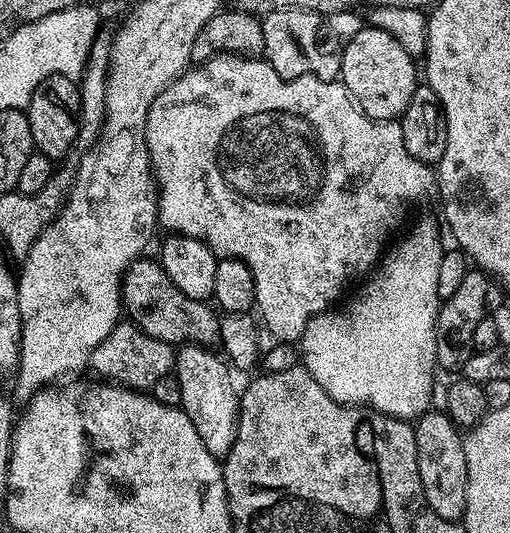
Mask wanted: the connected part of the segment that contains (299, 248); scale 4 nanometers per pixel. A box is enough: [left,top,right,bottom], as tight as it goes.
[145,54,435,342]

